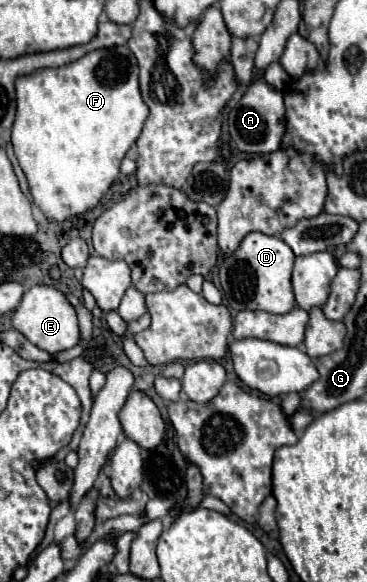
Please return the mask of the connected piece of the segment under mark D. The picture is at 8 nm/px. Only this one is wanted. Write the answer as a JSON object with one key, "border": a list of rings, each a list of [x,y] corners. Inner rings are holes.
{"border":[[[250,232],[232,254],[222,256],[218,268],[220,286],[228,306],[234,308],[236,312],[240,310],[266,310],[270,314],[290,312],[296,306],[290,284],[294,258],[296,256],[290,250],[290,246],[278,236]]]}

